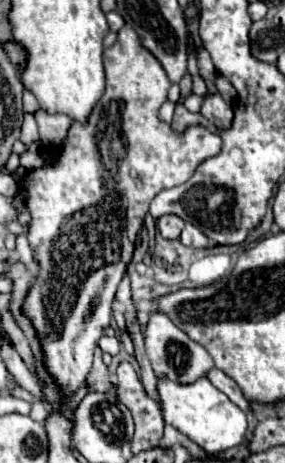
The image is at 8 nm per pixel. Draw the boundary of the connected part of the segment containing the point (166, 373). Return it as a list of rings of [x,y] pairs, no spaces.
[[[164,313],[150,315],[144,341],[146,341],[146,355],[158,379],[170,379],[180,385],[188,385],[200,377],[206,377],[206,373],[214,367],[210,353],[200,343],[192,341],[184,331],[180,331]]]

